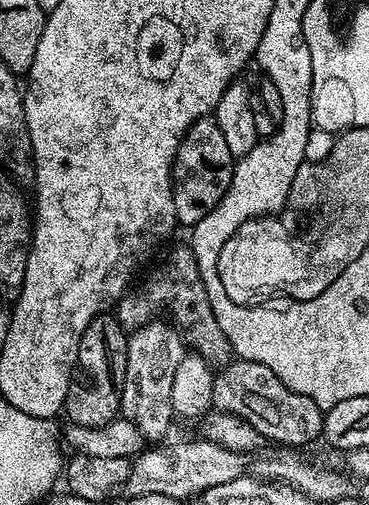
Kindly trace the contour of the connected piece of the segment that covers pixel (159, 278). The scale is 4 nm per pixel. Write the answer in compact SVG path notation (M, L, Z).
M191 245L176 246L141 286L133 285L120 297L114 307L114 317L119 320L121 326L135 328L145 326L149 320L163 315L160 313L168 309L167 317L180 331L185 343L213 367L223 368L233 361L232 345L230 340L226 340L226 332L218 328L218 320L212 311L210 286L204 282L207 282L205 275L200 272L200 265Z

